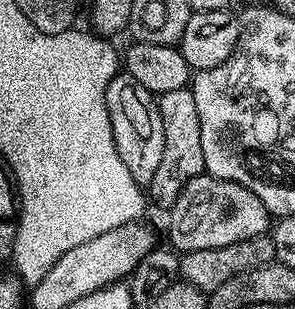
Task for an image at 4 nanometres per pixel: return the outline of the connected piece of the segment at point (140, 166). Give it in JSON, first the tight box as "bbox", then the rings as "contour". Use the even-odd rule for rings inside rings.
{"bbox":[106,73,165,187],"contour":[[[120,73],[109,83],[106,90],[106,107],[113,129],[114,144],[125,167],[129,169],[135,184],[149,187],[161,165],[165,149],[164,125],[161,123],[158,102],[151,91],[145,89],[131,75]]]}

